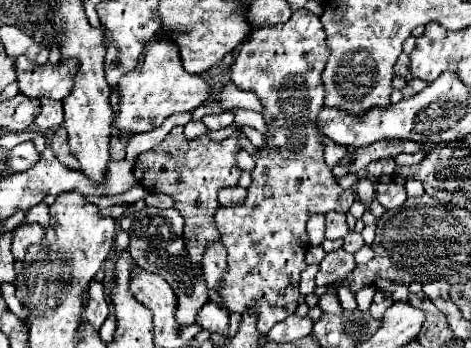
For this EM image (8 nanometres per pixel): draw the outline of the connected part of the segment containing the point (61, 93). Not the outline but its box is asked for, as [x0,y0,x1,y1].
[16,56,78,100]

